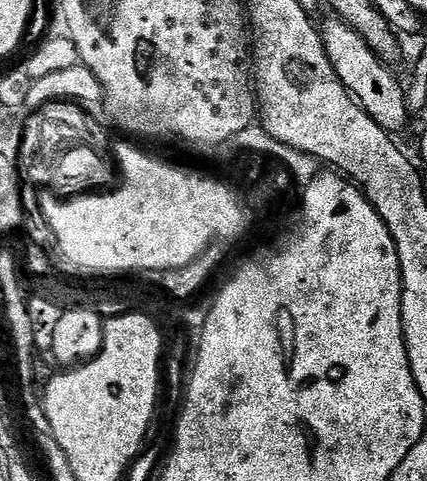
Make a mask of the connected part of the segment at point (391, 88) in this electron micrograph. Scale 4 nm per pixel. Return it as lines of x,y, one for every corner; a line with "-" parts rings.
330,17
326,24
321,24
320,32
336,77
346,86
350,96
362,106
364,113
386,131
397,133
404,130
411,108
408,106
407,92
403,84
402,87
398,84
397,77
390,72
391,68
372,53
364,39
342,19

